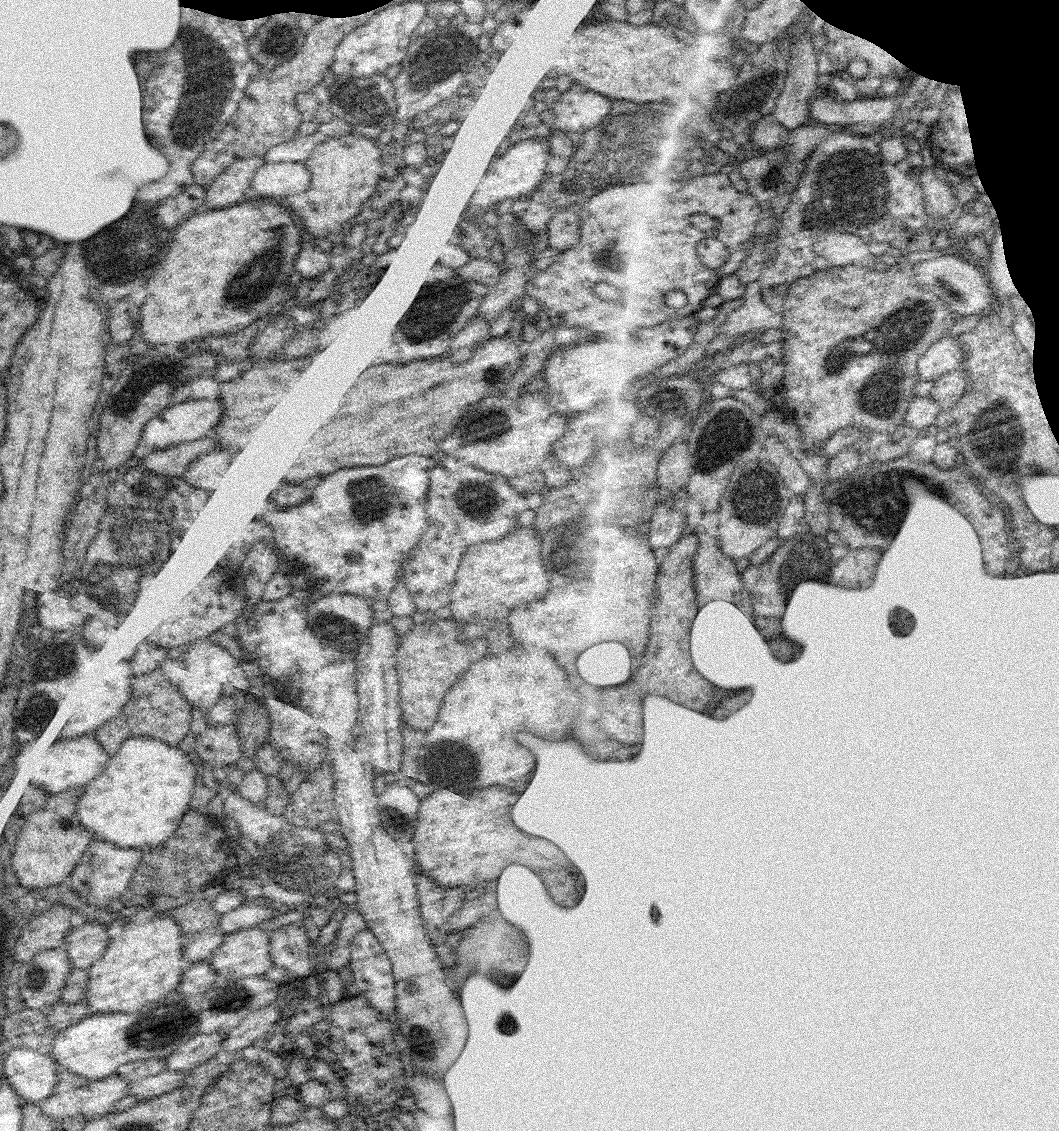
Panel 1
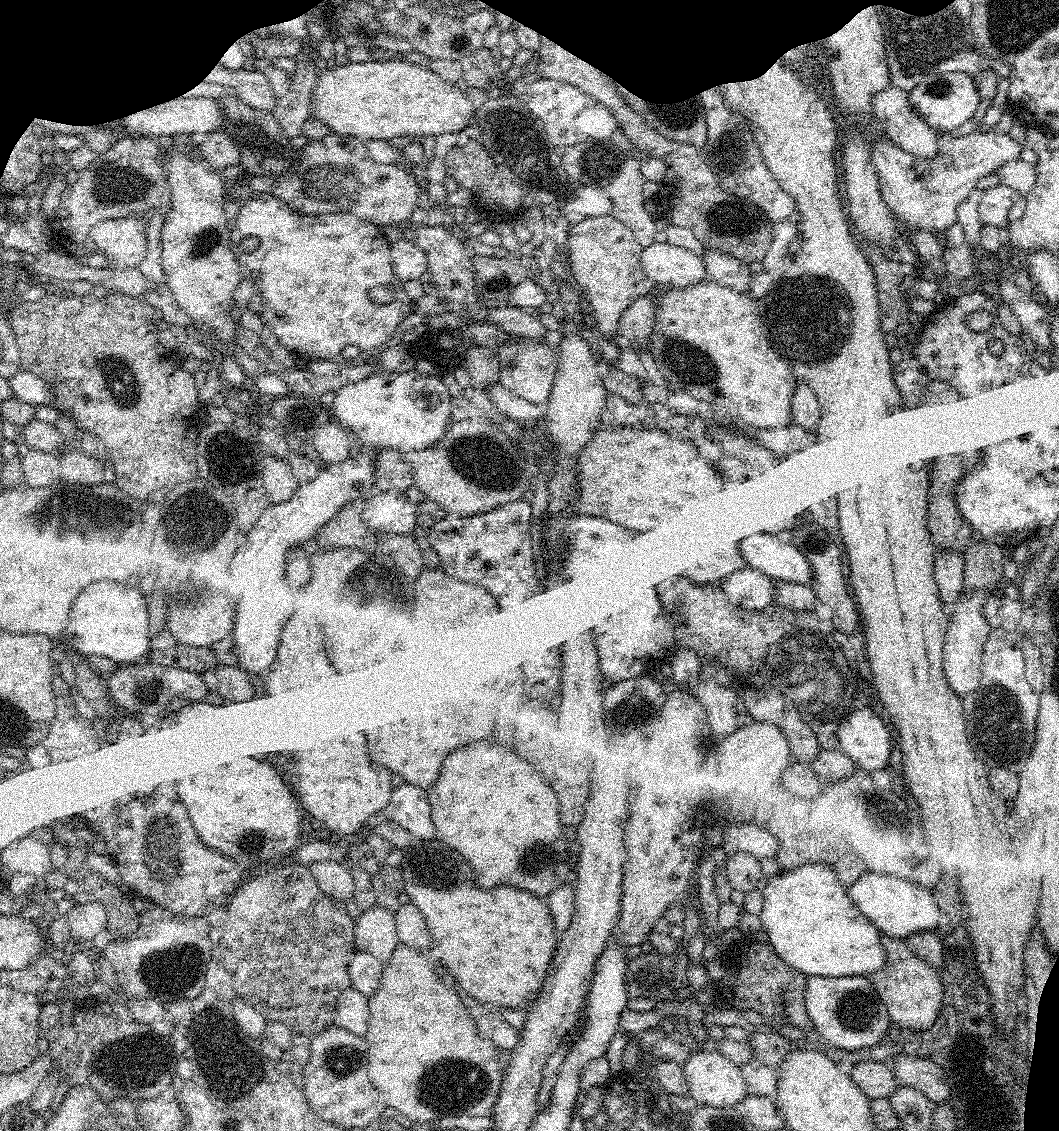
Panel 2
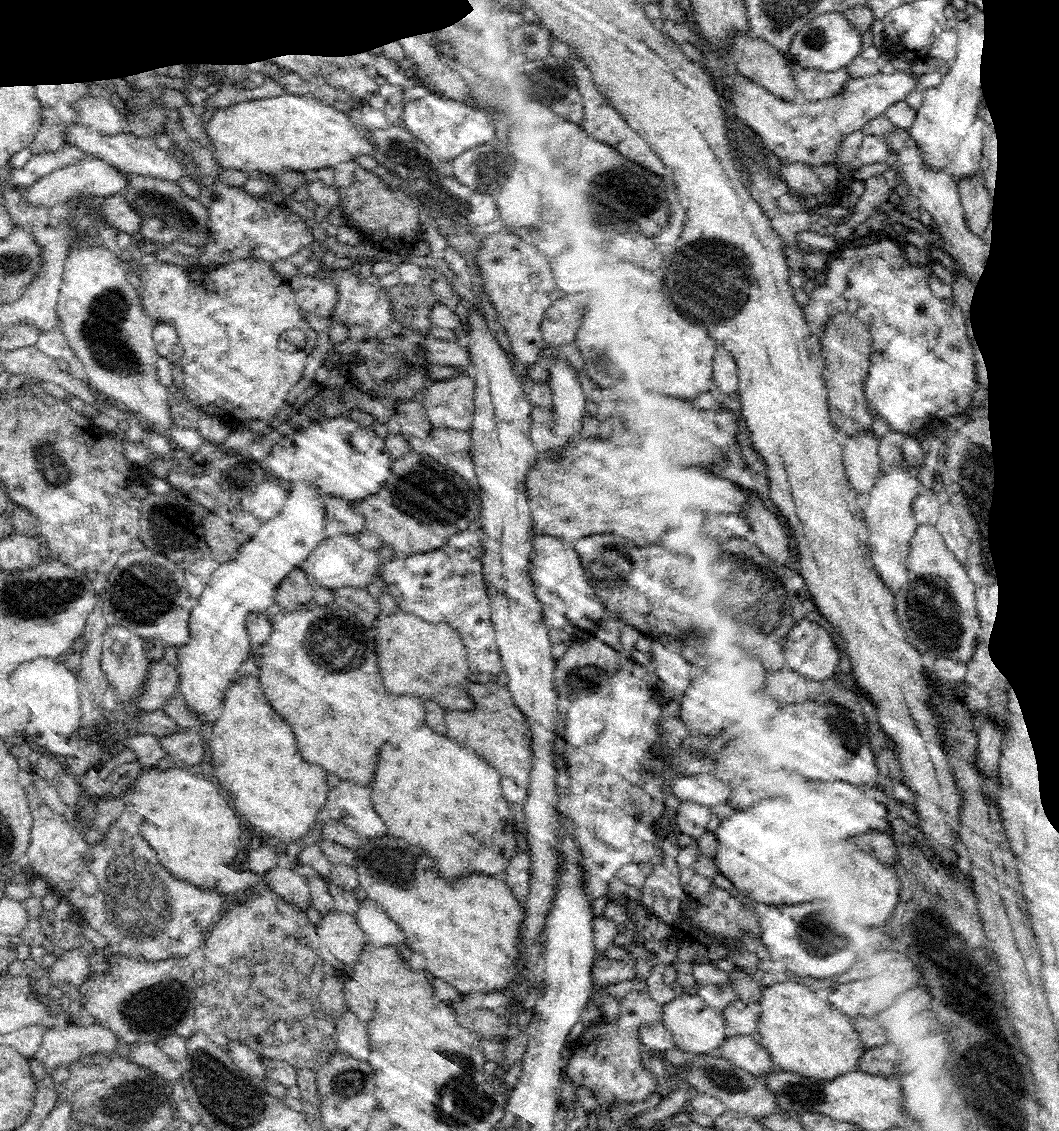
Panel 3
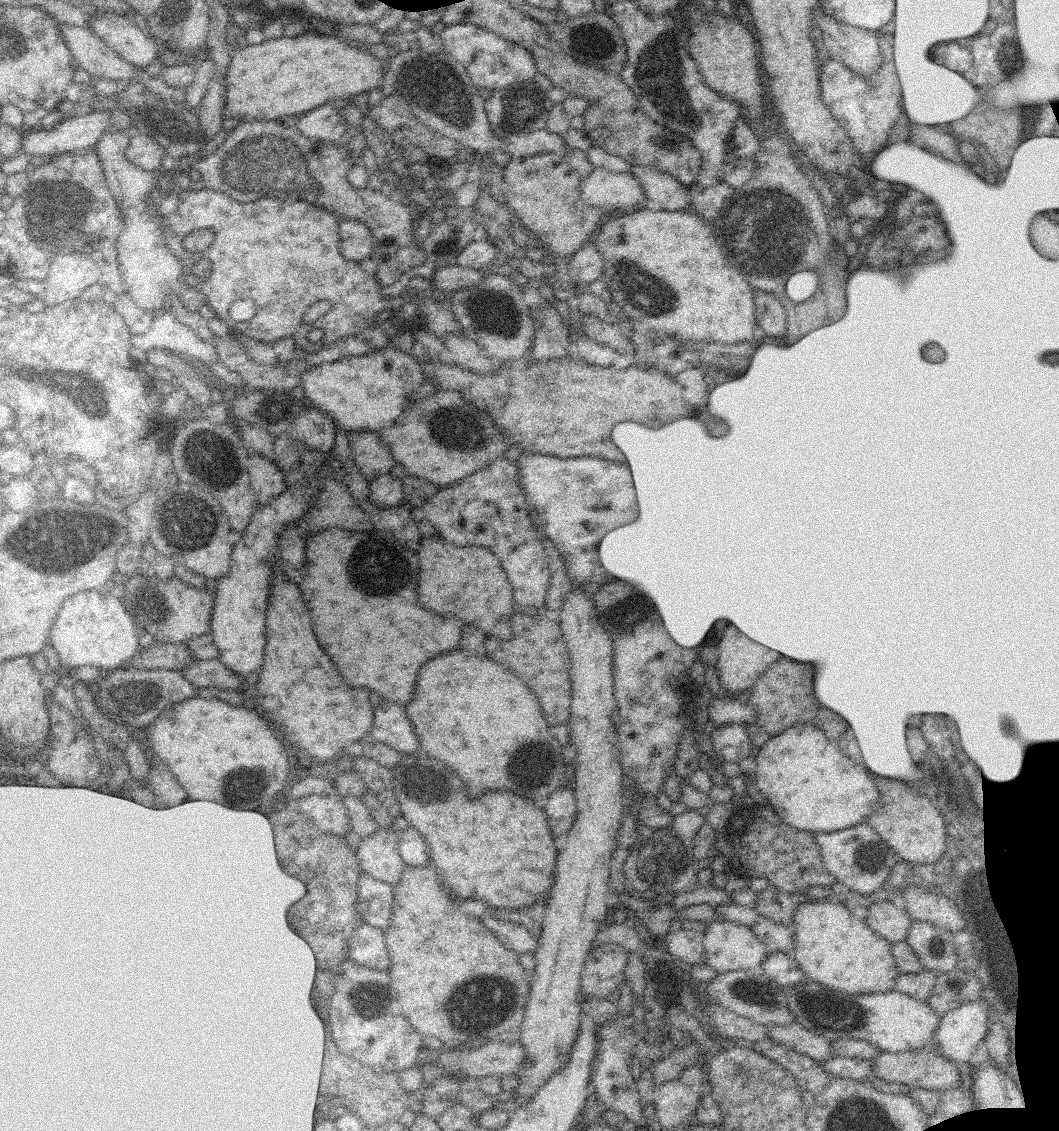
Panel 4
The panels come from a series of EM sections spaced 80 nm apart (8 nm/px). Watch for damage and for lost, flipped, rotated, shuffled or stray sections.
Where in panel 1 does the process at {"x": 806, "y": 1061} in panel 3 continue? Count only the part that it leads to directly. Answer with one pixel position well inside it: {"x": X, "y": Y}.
{"x": 145, "y": 964}

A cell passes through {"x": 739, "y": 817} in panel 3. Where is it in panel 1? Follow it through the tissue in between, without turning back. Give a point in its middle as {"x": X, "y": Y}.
{"x": 138, "y": 803}

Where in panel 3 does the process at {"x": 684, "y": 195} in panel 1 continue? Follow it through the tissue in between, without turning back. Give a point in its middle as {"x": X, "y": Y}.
{"x": 228, "y": 317}

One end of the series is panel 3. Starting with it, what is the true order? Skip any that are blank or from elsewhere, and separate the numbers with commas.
3, 2, 4, 1

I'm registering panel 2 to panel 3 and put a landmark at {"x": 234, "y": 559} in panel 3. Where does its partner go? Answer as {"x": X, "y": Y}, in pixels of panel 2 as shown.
{"x": 290, "y": 499}

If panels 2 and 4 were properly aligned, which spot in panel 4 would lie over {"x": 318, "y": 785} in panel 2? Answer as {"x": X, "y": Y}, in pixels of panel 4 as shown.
{"x": 303, "y": 723}

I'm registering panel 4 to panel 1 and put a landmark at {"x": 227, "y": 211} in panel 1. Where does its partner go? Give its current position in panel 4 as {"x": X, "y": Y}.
{"x": 658, "y": 211}

